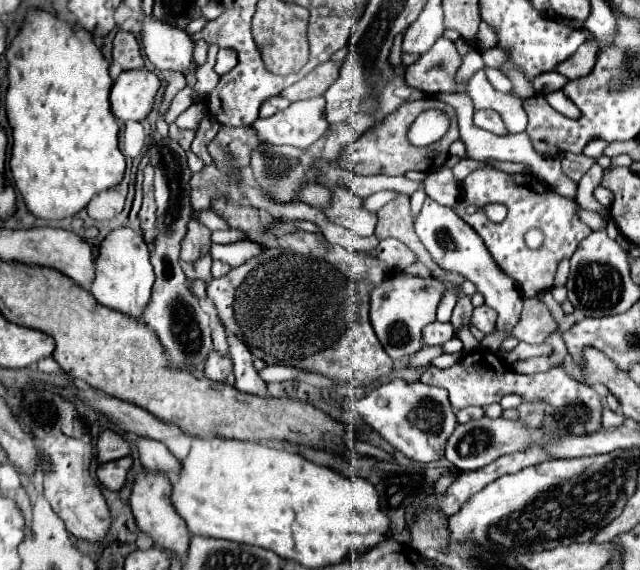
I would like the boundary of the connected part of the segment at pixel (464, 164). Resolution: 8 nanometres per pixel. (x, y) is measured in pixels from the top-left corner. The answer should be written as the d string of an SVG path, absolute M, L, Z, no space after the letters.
M463 159L456 164L456 167L454 167L452 171L454 171L454 177L456 177L458 181L462 181L466 175L470 175L470 171L476 171L476 169L482 169L489 166L490 165L485 161Z

